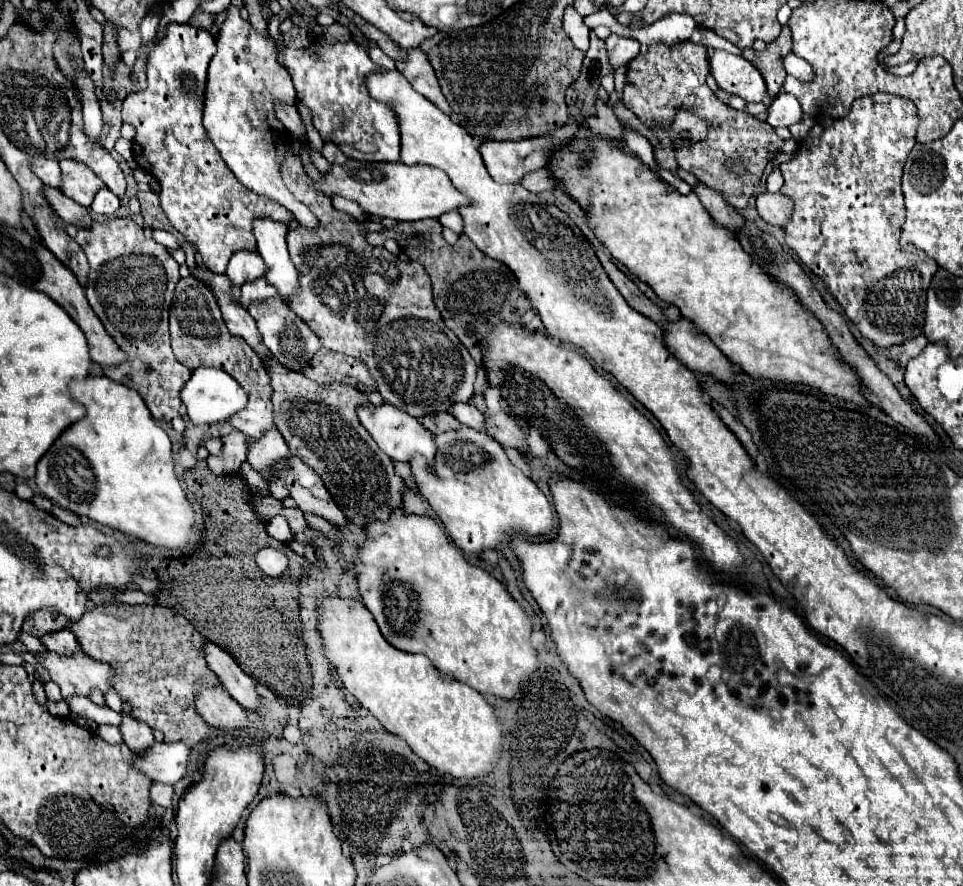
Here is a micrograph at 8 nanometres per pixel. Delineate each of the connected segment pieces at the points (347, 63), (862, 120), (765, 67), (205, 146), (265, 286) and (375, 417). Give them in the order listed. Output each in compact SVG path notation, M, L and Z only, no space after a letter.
M355 41L337 43L337 45L311 43L309 47L303 47L303 49L287 47L285 53L279 57L279 63L289 69L293 85L297 89L297 95L313 111L313 125L321 133L323 141L333 141L351 159L385 161L385 163L399 161L397 117L387 103L373 101L367 93L367 87L365 87L365 75L375 73L375 71L383 71L383 69L369 59L369 55L363 47L359 47Z
M877 93L877 95L867 95L861 99L853 101L851 111L837 119L831 127L827 127L821 135L819 141L813 137L805 137L799 143L799 149L795 151L795 157L789 163L781 163L781 175L785 179L783 187L781 187L781 195L787 195L793 201L793 217L785 227L785 241L787 245L797 253L797 257L801 259L801 263L805 267L809 267L815 275L819 275L827 285L829 291L833 293L833 297L837 299L837 303L843 307L843 311L847 313L847 317L853 321L853 325L857 325L857 329L861 331L863 337L867 337L869 341L873 341L877 347L893 347L893 345L901 345L907 339L913 339L917 335L923 333L923 323L925 323L925 301L927 301L927 289L929 283L935 275L935 271L939 269L937 263L933 263L933 259L929 259L921 249L913 247L913 245L899 245L899 237L901 237L901 225L905 223L905 205L903 205L903 191L901 191L901 175L903 175L903 165L905 159L909 155L909 151L915 145L915 133L917 133L917 125L919 125L919 115L917 115L917 107L913 107L913 103L905 97L893 97L889 93Z
M787 25L781 27L781 33L773 43L767 43L765 51L761 51L761 53L753 51L753 49L743 51L743 57L747 61L751 61L763 75L769 97L775 97L781 91L781 85L787 77L783 63L781 63L787 53L791 53L791 29Z
M169 23L165 35L151 47L147 63L147 81L149 87L139 93L129 93L123 101L123 121L131 123L137 129L133 141L133 157L139 167L151 173L161 183L161 207L171 221L171 225L201 253L203 263L213 273L225 273L225 267L235 251L255 249L253 237L253 219L259 215L271 217L281 223L289 223L291 213L273 199L265 199L241 187L235 175L229 171L225 161L209 143L205 129L201 125L203 113L203 95L207 83L207 65L215 55L215 39L209 31L199 31L187 23Z
M265 277L263 279L257 279L253 283L245 283L245 287L241 287L241 305L243 307L249 307L251 301L255 299L269 299L269 297L275 297L277 295L277 289L271 285L271 283L265 283Z
M369 405L369 407L359 407L357 409L359 421L361 425L369 431L369 435L375 439L375 443L395 461L409 461L413 453L421 453L429 459L429 465L433 465L433 457L435 457L435 441L433 435L411 415L405 415L405 411L397 411L397 407L393 405Z

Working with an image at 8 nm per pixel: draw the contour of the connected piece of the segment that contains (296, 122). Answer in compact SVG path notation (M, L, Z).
M277 103L277 119L281 119L281 123L285 125L285 129L295 137L299 139L301 135L305 135L305 127L303 127L303 121L297 113L297 107L285 107L281 103Z

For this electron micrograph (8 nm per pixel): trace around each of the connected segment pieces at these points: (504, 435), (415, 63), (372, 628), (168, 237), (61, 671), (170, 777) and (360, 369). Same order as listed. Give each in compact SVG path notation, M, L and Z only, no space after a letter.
M499 411L495 415L485 415L485 429L487 433L497 439L503 447L513 447L523 451L525 449L525 435L521 431L521 427L513 421L513 417L505 411Z
M419 47L409 49L405 53L405 59L401 63L395 63L395 67L397 67L397 71L401 71L405 75L405 79L411 83L413 89L417 89L431 103L435 103L441 111L451 113L451 107L449 107L449 103L437 83L435 71L433 71L427 55Z
M323 595L317 601L317 617L319 617L319 633L323 637L323 647L327 653L327 661L335 667L339 679L345 689L355 695L355 699L373 713L373 717L393 735L399 735L407 741L415 755L427 761L441 773L451 777L481 777L493 771L499 761L501 749L501 723L493 711L493 707L477 693L473 687L449 677L441 675L437 667L433 667L427 655L409 655L405 651L397 651L387 639L381 635L373 615L361 601L345 599L339 595Z
M153 229L153 239L155 239L157 243L165 245L167 249L177 249L177 247L179 247L177 239L175 239L171 233L167 233L167 231L159 231L159 229Z
M43 651L37 653L35 659L49 673L51 681L61 687L63 699L89 695L91 689L101 689L101 693L105 693L113 687L113 669L107 663L97 663L83 651L81 655L53 655L53 651Z
M153 743L145 755L133 753L133 767L137 771L145 771L153 783L173 785L177 783L185 771L189 761L189 747L185 743Z
M325 349L317 351L317 355L309 361L303 373L317 383L341 381L341 383L355 387L355 383L361 381L375 389L375 381L371 379L367 367L359 359L353 359L341 353L333 353L333 351L325 351Z

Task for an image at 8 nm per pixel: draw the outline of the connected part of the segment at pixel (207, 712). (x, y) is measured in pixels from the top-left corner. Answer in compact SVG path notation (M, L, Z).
M199 687L195 707L197 713L213 727L239 729L249 723L245 709L223 687Z

